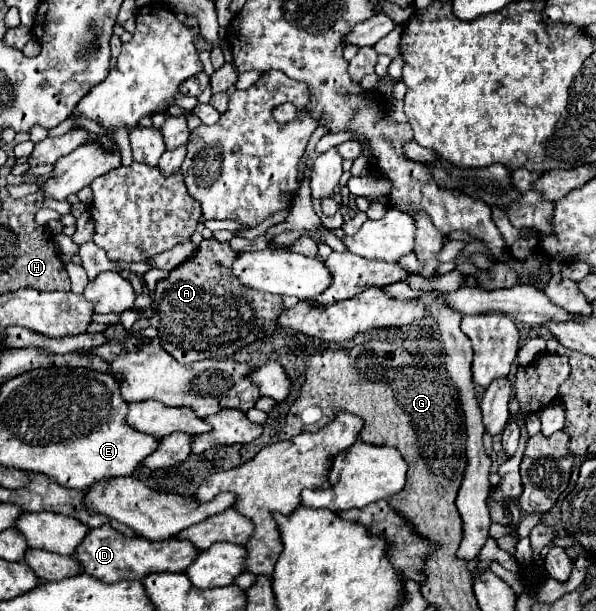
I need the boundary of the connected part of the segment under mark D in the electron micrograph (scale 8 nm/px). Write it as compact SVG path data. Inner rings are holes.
M108 524L100 528L92 528L84 540L78 544L74 558L84 574L90 574L102 582L120 582L120 580L142 580L152 572L182 572L192 564L198 550L188 540L168 538L168 540L146 540L146 538L130 538Z

